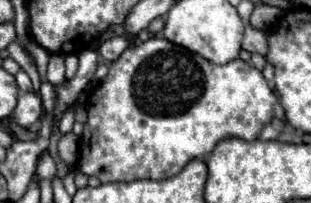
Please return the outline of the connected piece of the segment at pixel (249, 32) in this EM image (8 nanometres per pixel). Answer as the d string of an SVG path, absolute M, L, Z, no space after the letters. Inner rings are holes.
M250 23L244 27L244 39L242 39L242 49L250 51L250 53L260 53L266 55L268 51L268 41L266 41L266 33L262 29L252 27Z

